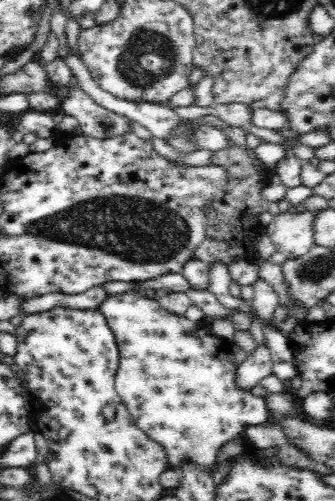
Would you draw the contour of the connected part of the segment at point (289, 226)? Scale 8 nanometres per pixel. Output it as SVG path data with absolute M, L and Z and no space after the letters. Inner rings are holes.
M308 210L302 212L280 212L267 225L265 231L276 252L280 252L287 259L295 259L308 254L315 245L312 231L314 214Z

